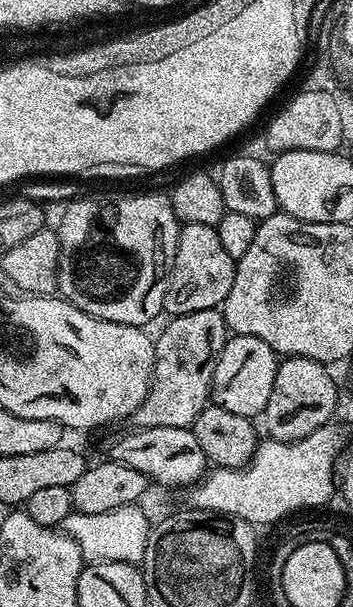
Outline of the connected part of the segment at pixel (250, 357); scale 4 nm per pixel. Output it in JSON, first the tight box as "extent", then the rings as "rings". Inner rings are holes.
{"extent":[211,335,278,418],"rings":[[[237,335],[227,338],[216,359],[211,389],[213,402],[230,413],[255,418],[263,414],[270,390],[273,389],[274,373],[278,357],[270,345],[256,337]]]}

